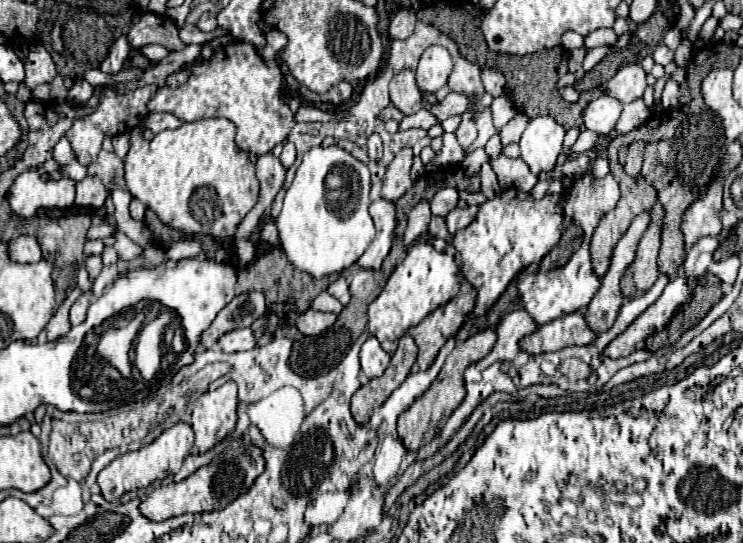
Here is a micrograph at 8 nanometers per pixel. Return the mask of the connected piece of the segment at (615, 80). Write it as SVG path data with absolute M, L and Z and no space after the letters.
M625 64L619 72L609 80L607 94L615 96L619 102L627 104L643 96L647 88L647 72L641 64Z

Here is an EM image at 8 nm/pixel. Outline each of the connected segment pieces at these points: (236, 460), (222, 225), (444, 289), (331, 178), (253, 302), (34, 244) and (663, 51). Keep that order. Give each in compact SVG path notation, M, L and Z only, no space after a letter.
M231 440L221 456L217 456L207 466L199 468L195 474L191 474L189 478L185 478L177 484L173 482L173 484L155 488L139 508L141 508L143 516L147 516L149 520L155 520L155 522L167 520L171 516L181 516L181 514L223 510L239 494L247 492L263 470L265 470L265 458L263 458L261 448L257 448L255 444L245 444L243 440Z
M227 118L185 122L181 128L159 132L153 140L145 140L143 134L131 132L131 146L123 158L127 190L153 210L161 222L187 234L209 234L225 240L235 234L239 222L257 202L259 180L255 176L255 162L257 156L239 150L235 144L235 124L227 122Z
M419 242L407 250L405 260L393 270L383 292L369 304L369 332L381 342L383 350L393 354L397 350L399 338L411 328L417 326L427 314L447 304L459 292L457 264L453 256L437 252L431 244Z
M315 146L309 152L305 152L301 166L297 168L295 180L291 188L285 194L281 214L277 218L277 230L279 230L279 242L283 252L287 254L287 260L301 272L307 272L315 278L323 278L335 272L341 272L355 264L359 256L365 252L365 248L375 238L375 226L369 216L369 168L361 164L357 158L353 158L349 152L345 152L339 146Z
M253 291L236 296L219 312L217 320L203 332L201 344L205 348L213 348L221 334L239 326L251 326L257 318L265 314L265 310L265 298L261 292Z
M29 234L17 236L11 242L7 242L7 248L9 248L9 258L13 262L33 264L41 260L41 246L35 236L29 236Z
M657 46L655 48L655 52L653 52L653 58L655 58L655 62L657 64L663 64L663 66L667 66L671 60L673 60L673 50L669 50L667 46Z

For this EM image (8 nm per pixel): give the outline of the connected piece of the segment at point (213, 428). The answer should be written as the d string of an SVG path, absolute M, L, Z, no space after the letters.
M225 382L213 392L197 398L193 408L193 432L199 452L211 450L229 436L237 422L237 384Z

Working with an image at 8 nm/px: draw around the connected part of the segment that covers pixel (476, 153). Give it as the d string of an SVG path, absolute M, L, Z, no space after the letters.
M477 148L477 150L473 150L473 152L469 152L469 154L465 156L463 166L469 166L469 176L473 176L473 174L479 172L479 168L481 168L481 164L483 164L485 160L489 160L489 156L485 154L485 148Z

